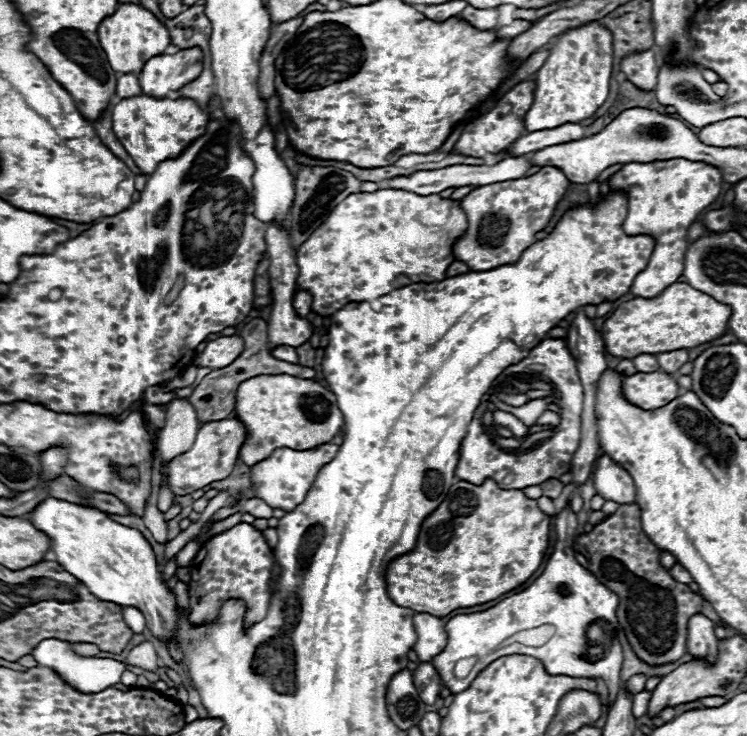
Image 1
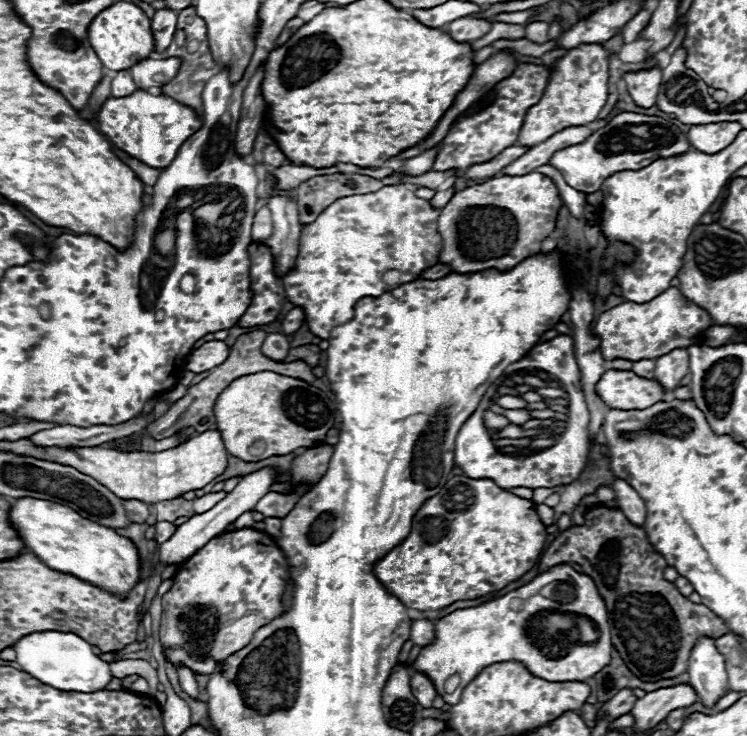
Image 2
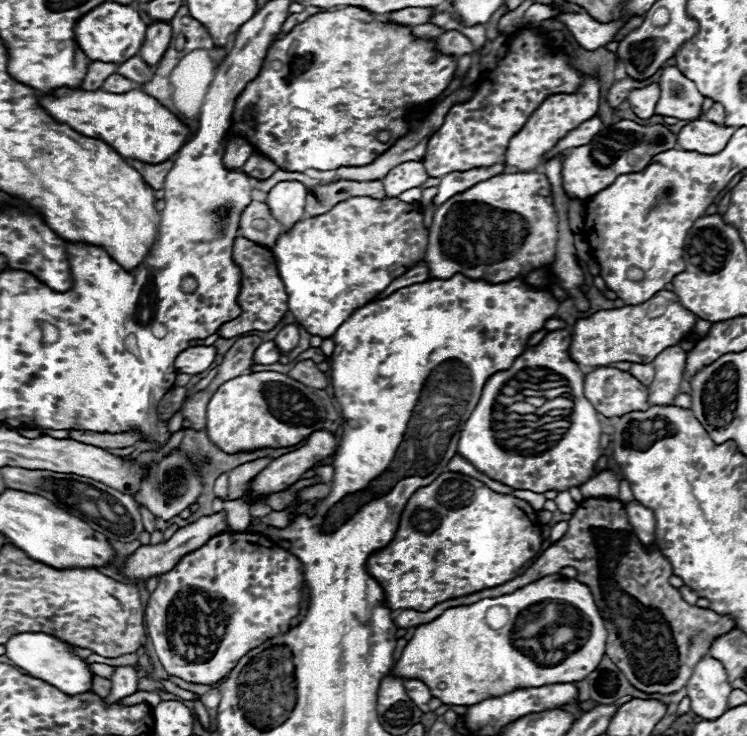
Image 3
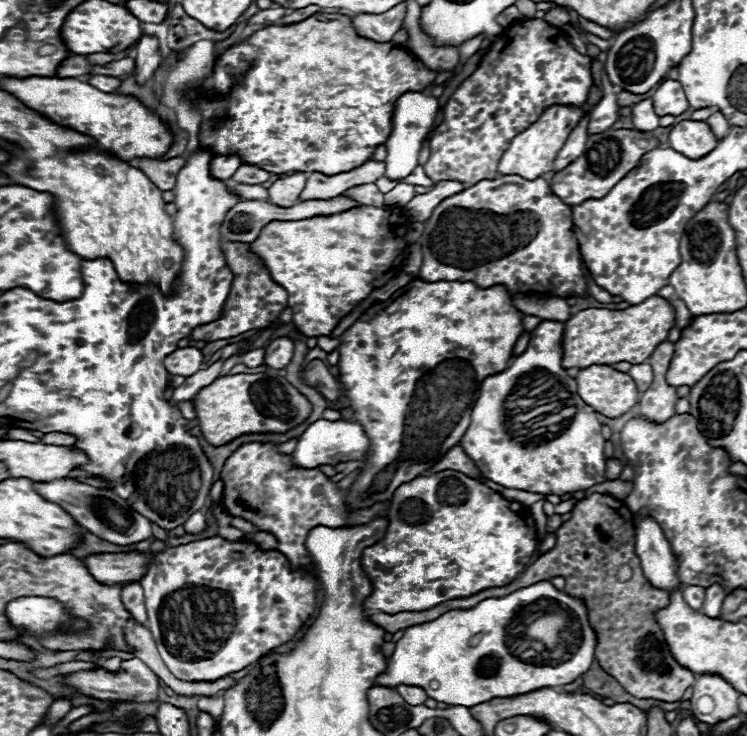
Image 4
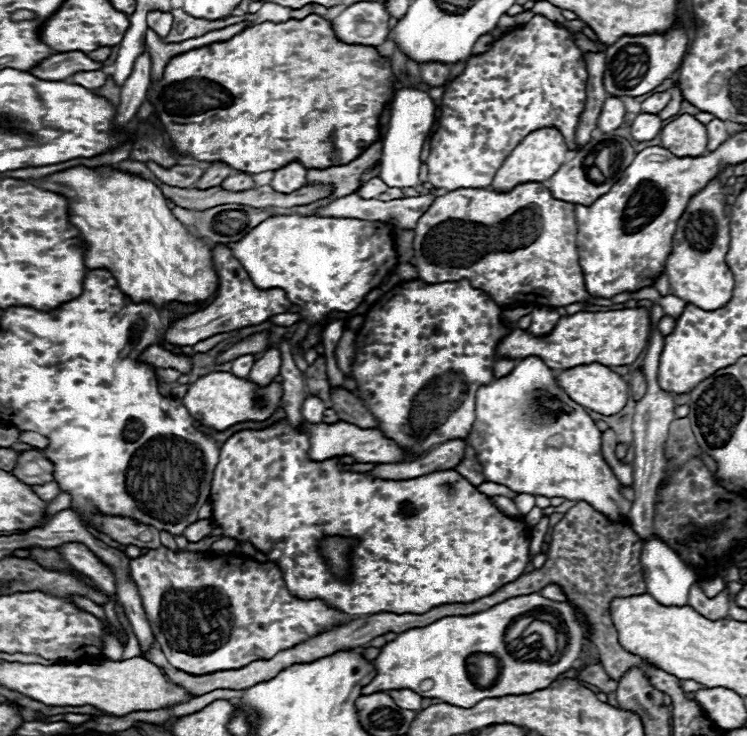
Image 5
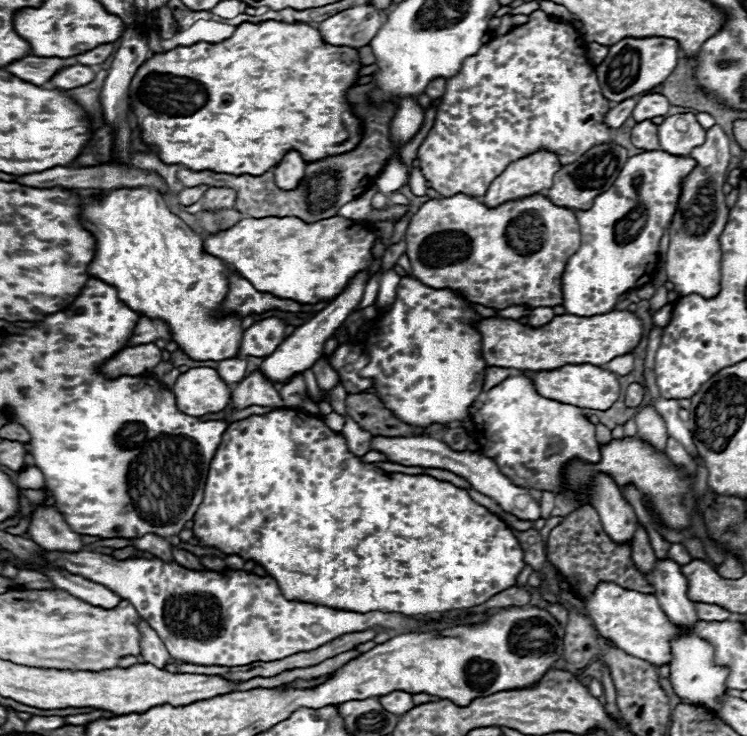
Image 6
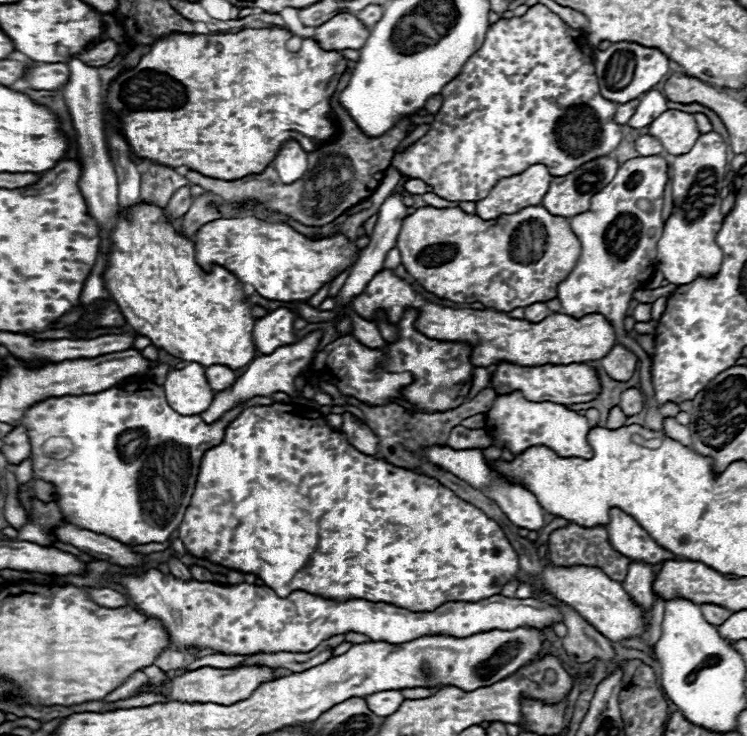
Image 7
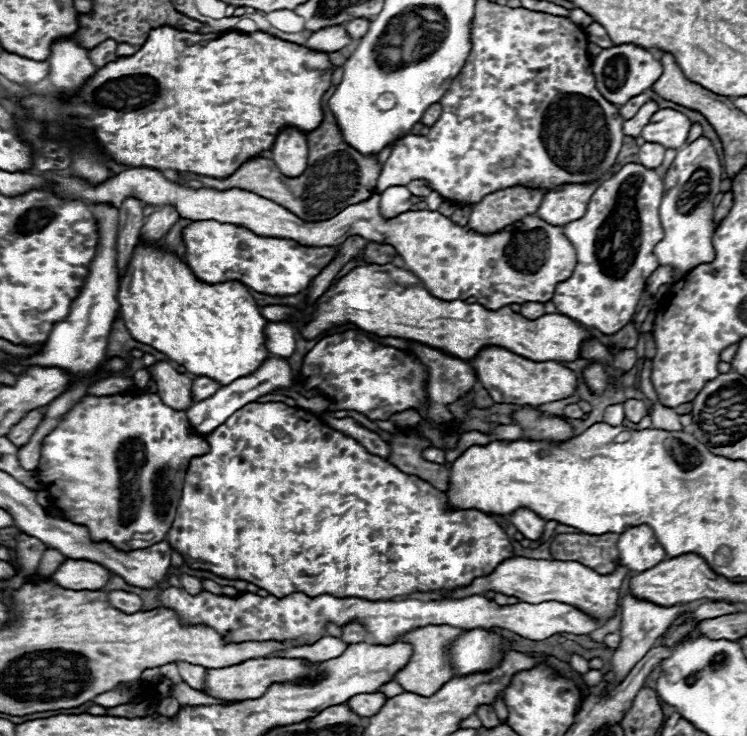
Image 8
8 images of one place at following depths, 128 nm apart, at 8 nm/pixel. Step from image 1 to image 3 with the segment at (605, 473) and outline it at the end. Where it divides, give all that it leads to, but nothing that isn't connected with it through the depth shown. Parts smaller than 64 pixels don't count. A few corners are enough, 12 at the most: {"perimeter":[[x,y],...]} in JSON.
{"perimeter":[[632,500],[628,520],[642,542],[654,546],[656,518],[652,510]]}

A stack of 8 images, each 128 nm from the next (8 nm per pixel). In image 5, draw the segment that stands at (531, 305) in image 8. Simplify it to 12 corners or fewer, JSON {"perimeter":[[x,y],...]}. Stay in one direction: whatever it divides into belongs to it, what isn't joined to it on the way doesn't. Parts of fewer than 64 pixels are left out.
{"perimeter":[[548,306],[534,310],[528,332],[548,334],[560,314]]}

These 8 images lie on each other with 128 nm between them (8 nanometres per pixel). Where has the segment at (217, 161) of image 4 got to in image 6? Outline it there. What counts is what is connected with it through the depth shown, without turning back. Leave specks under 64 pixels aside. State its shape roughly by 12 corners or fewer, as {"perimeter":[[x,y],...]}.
{"perimeter":[[208,186],[184,188],[176,200],[182,206],[198,202]]}

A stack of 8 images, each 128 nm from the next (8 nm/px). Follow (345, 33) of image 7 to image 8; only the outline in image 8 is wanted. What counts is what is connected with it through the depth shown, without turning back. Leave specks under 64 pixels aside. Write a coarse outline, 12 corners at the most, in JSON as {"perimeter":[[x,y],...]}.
{"perimeter":[[344,26],[314,32],[306,48],[336,52],[348,46]]}

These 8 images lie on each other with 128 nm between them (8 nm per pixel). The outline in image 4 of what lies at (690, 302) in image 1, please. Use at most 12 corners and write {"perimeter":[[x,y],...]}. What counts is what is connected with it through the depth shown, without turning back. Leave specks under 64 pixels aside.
{"perimeter":[[660,296],[564,322],[562,368],[642,364],[674,312]]}

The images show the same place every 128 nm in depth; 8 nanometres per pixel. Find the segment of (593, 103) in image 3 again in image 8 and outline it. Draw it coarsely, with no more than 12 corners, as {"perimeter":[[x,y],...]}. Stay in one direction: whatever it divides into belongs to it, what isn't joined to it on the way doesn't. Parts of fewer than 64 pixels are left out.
{"perimeter":[[522,186],[472,206],[466,228],[502,232],[534,214],[544,192]]}

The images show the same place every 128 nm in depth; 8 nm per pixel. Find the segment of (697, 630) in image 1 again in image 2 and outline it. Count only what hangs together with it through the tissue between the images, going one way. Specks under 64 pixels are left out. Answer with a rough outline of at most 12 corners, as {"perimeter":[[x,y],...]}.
{"perimeter":[[698,640],[688,660],[690,684],[706,708],[728,692],[724,656]]}

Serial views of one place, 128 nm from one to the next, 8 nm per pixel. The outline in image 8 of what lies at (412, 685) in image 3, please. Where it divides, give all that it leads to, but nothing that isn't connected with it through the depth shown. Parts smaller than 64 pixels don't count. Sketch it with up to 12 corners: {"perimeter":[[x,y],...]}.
{"perimeter":[[352,696],[346,706],[358,716],[374,716],[386,696]]}

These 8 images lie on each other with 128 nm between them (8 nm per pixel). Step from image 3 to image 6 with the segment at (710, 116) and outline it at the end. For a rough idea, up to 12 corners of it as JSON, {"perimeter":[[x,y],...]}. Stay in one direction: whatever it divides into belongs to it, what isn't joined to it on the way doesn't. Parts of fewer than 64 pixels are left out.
{"perimeter":[[730,140],[686,154],[664,268],[680,296],[720,292]]}

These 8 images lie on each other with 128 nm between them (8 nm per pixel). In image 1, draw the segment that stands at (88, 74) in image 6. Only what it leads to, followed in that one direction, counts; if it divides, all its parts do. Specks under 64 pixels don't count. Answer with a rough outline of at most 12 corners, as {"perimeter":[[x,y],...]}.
{"perimeter":[[120,74],[116,82],[118,98],[140,96],[136,74]]}

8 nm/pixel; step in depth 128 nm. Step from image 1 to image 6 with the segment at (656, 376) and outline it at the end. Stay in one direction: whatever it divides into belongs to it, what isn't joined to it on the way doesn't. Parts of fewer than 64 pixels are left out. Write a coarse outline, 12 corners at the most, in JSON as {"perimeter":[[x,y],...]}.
{"perimeter":[[592,364],[532,372],[540,396],[608,410],[616,374]]}

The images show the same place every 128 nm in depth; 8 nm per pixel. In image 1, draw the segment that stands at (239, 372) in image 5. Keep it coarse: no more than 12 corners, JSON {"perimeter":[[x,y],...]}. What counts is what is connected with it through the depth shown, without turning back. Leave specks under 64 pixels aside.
{"perimeter":[[276,346],[270,352],[276,360],[298,362],[292,346]]}

